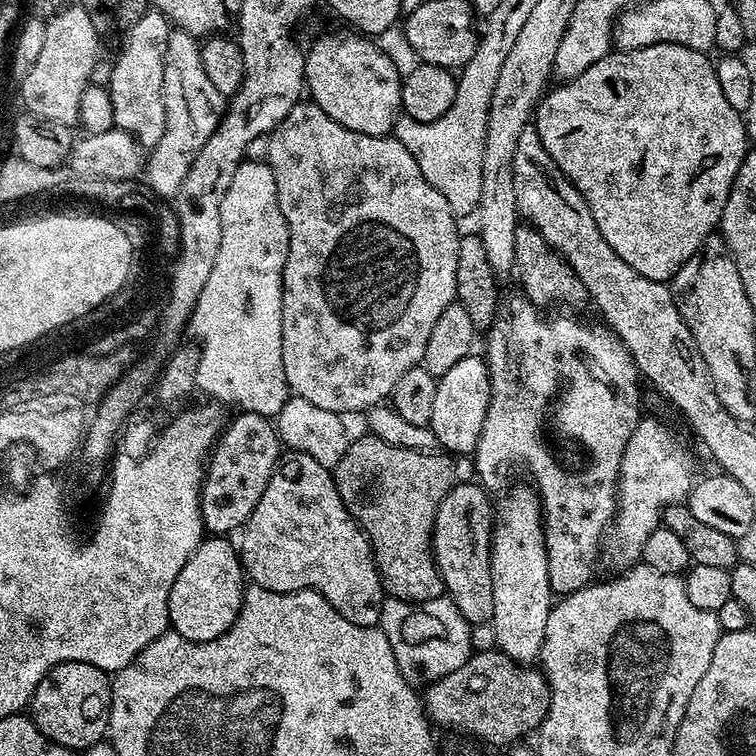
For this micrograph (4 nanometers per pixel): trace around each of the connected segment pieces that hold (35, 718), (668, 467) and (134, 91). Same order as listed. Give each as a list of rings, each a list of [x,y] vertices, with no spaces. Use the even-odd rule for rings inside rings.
[[[66,662],[49,670],[38,682],[38,688],[34,690],[30,705],[30,719],[38,726],[38,730],[67,748],[83,750],[105,739],[108,731],[108,719],[110,718],[110,706],[112,705],[112,686],[109,673],[100,668],[90,666],[86,662]]]
[[[641,418],[622,454],[620,478],[616,481],[614,532],[616,528],[616,560],[621,564],[621,569],[629,569],[641,559],[646,538],[650,538],[650,534],[654,534],[654,530],[661,527],[665,507],[687,501],[688,493],[692,491],[692,486],[697,479],[696,460],[688,453],[687,446],[679,444],[668,433],[668,428],[662,421]]]
[[[149,10],[123,33],[120,57],[111,65],[112,77],[106,85],[114,106],[114,125],[136,137],[141,149],[150,150],[166,130],[166,114],[162,98],[162,66],[166,58],[166,42],[170,21],[158,11]]]

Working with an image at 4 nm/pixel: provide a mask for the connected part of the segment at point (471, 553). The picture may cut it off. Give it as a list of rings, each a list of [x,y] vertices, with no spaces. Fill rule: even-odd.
[[[457,482],[442,498],[432,531],[432,553],[444,583],[444,591],[469,624],[487,625],[494,614],[494,582],[492,581],[492,529],[494,500],[479,482]]]

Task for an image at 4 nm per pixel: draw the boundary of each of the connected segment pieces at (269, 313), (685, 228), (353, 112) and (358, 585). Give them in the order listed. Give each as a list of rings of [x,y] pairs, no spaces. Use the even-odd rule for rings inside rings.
[[[245,159],[244,163],[238,166],[238,170],[234,170],[234,179],[226,189],[226,196],[222,198],[222,246],[218,246],[218,259],[214,262],[214,270],[210,270],[210,278],[206,278],[206,286],[202,286],[202,294],[198,294],[198,302],[194,306],[186,328],[189,333],[192,331],[191,339],[200,349],[200,365],[196,375],[197,389],[201,393],[204,391],[208,398],[221,405],[233,404],[240,412],[253,412],[269,418],[274,418],[280,413],[290,395],[286,382],[286,370],[282,370],[282,290],[284,289],[284,267],[287,253],[288,223],[286,218],[282,218],[282,210],[278,206],[278,190],[274,182],[274,174],[268,163]]]
[[[677,44],[613,50],[586,70],[582,70],[582,74],[578,74],[573,80],[557,83],[556,89],[553,87],[545,91],[540,103],[536,105],[534,123],[546,154],[554,158],[558,170],[562,170],[564,177],[582,194],[586,206],[590,206],[590,214],[594,214],[594,222],[598,222],[598,230],[602,230],[602,238],[610,242],[610,250],[614,250],[614,254],[618,254],[618,258],[622,258],[626,266],[638,270],[638,274],[651,280],[671,281],[676,271],[719,229],[726,198],[745,156],[750,151],[745,117],[734,110],[730,102],[726,102],[726,97],[722,95],[722,86],[718,86],[715,63],[708,59],[709,53],[690,50],[690,46]]]
[[[343,30],[344,32],[328,32],[325,36],[320,36],[312,44],[312,49],[307,49],[304,58],[304,82],[306,92],[311,103],[317,104],[322,110],[326,110],[326,114],[330,114],[330,118],[334,118],[334,122],[338,122],[342,126],[346,126],[346,130],[358,130],[358,134],[370,134],[371,136],[386,136],[395,129],[398,117],[401,115],[400,104],[400,85],[402,81],[402,72],[396,69],[396,64],[379,48],[375,39],[369,38],[363,34],[357,34],[352,30]]]
[[[289,451],[281,459],[270,478],[270,486],[266,486],[262,498],[258,498],[258,506],[254,506],[254,514],[250,514],[239,536],[240,562],[244,566],[245,577],[255,587],[275,592],[297,592],[309,588],[322,594],[322,598],[326,598],[342,618],[354,622],[354,626],[375,628],[379,625],[386,593],[376,559],[372,557],[372,544],[363,528],[346,510],[333,473],[322,466],[322,462],[314,462],[310,454]]]

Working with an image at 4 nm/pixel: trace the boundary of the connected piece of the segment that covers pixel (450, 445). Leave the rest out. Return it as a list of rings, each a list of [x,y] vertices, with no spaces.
[[[473,354],[462,358],[462,362],[457,362],[451,370],[446,370],[446,374],[438,377],[434,390],[434,418],[430,427],[445,453],[475,453],[491,401],[492,383],[483,355]]]

